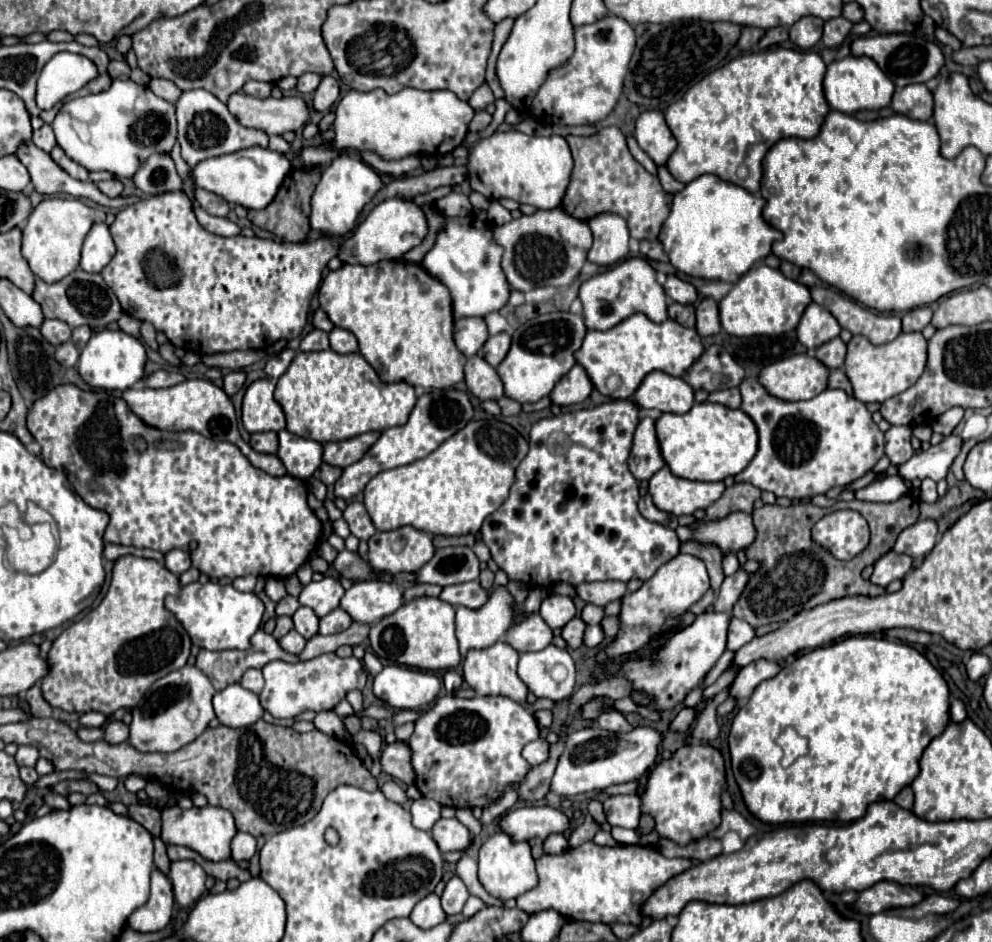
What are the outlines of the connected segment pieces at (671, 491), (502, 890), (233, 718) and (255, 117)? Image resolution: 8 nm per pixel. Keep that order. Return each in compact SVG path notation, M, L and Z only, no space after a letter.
M668 466L660 468L652 478L648 492L654 504L674 516L694 514L708 508L724 492L724 482L692 482L678 478Z
M498 832L490 836L482 846L480 846L480 860L478 860L478 880L482 880L482 886L486 888L488 894L500 900L516 898L522 892L534 888L538 884L536 868L534 868L534 858L530 854L528 842L512 842L510 836Z
M230 684L214 694L214 712L220 724L228 728L246 728L262 718L264 708L254 692L242 688L240 684Z
M236 92L228 100L230 114L246 128L262 130L268 136L298 130L308 122L308 108L302 98L254 98L244 92Z

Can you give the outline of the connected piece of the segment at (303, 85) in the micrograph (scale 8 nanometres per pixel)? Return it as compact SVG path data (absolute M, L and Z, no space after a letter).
M302 74L300 78L298 78L298 86L296 86L296 90L300 92L300 94L312 94L316 88L318 88L318 84L320 84L320 80L322 80L322 76L318 76L318 74Z

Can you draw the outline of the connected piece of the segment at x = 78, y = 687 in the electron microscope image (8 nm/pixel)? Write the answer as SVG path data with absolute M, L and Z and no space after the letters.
M122 556L116 560L112 570L112 582L104 600L88 612L80 622L66 628L48 652L48 672L42 678L42 696L52 708L62 708L66 712L102 712L110 716L118 708L132 710L144 692L162 676L182 668L190 656L190 638L182 624L164 608L164 598L168 594L178 594L180 582L170 570L166 570L156 560Z

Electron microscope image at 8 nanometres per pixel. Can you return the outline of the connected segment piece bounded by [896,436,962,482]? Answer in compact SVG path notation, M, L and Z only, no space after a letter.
M948 436L938 446L930 446L928 450L916 452L906 464L898 464L898 476L902 480L916 480L916 478L932 478L942 480L950 470L950 464L958 456L962 440L958 436Z

